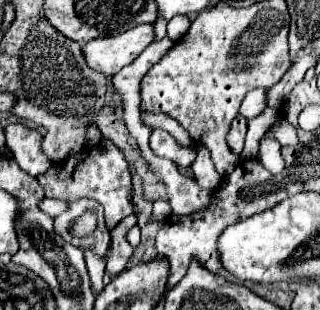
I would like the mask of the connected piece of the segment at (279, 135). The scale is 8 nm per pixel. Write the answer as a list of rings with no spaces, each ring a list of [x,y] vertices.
[[[279,118],[275,124],[273,124],[273,134],[275,138],[285,146],[285,144],[295,144],[297,142],[297,130],[285,122],[285,118]]]

